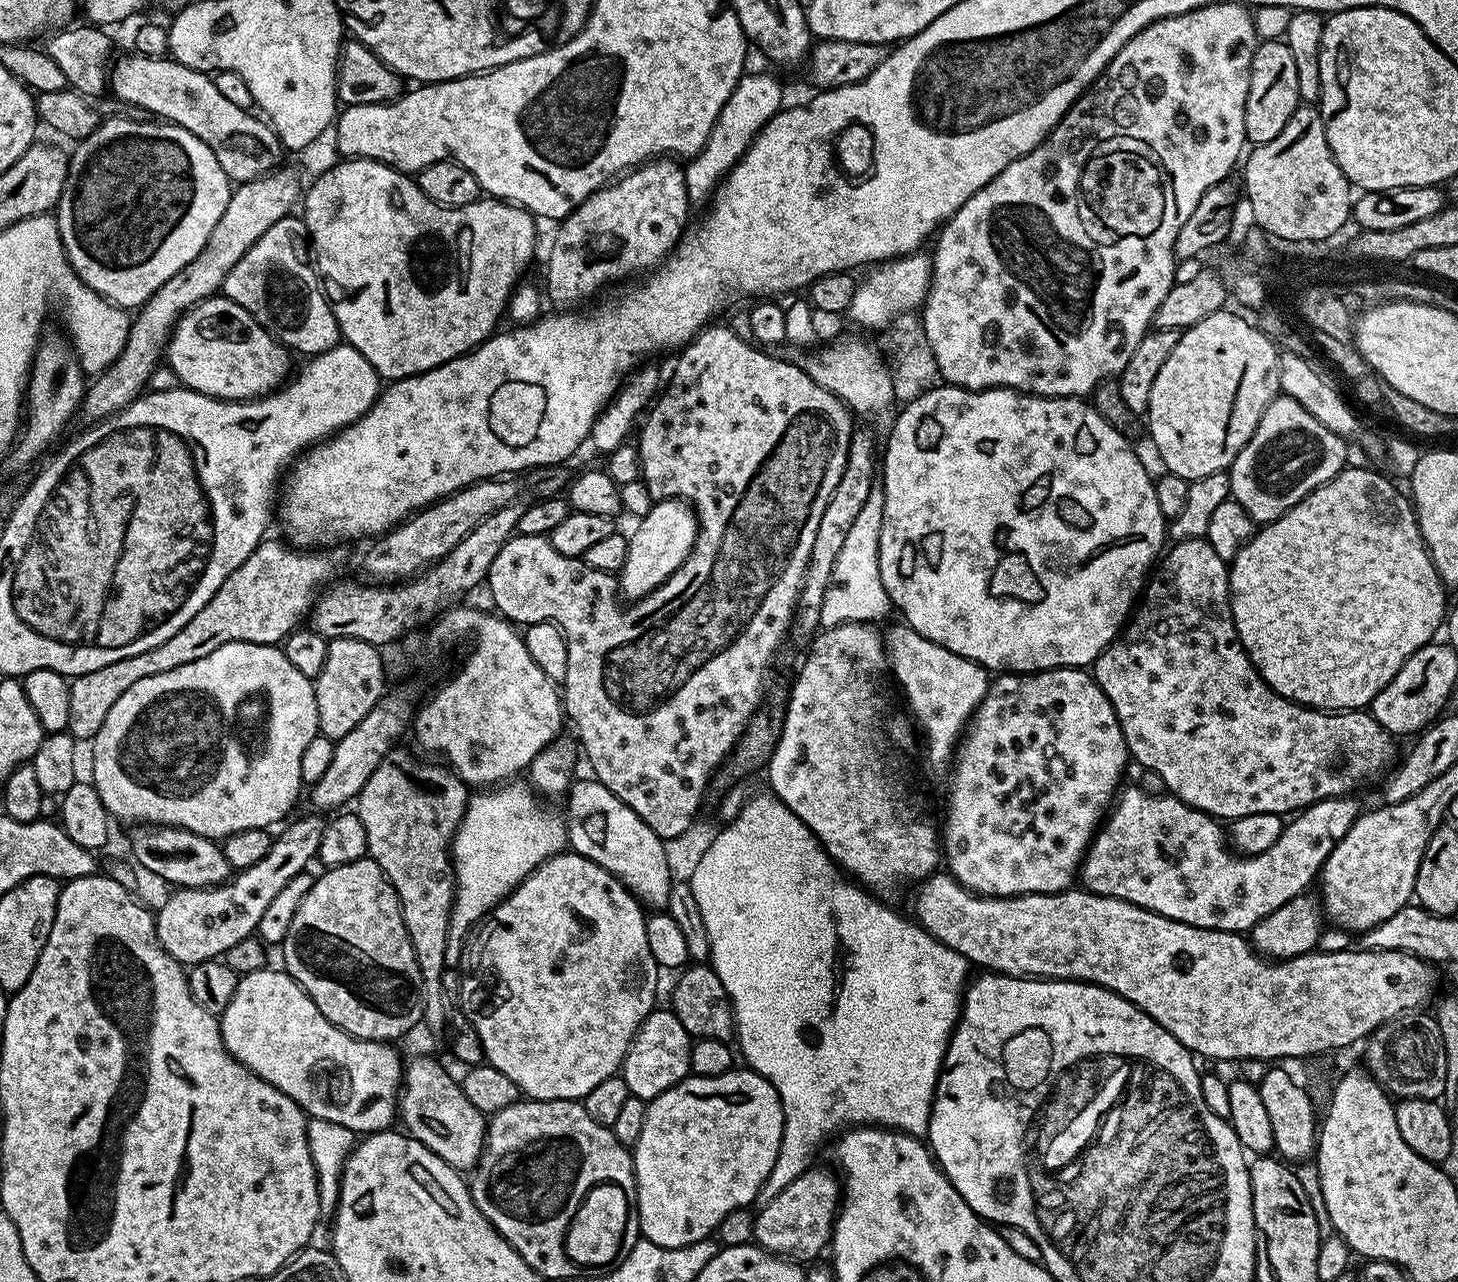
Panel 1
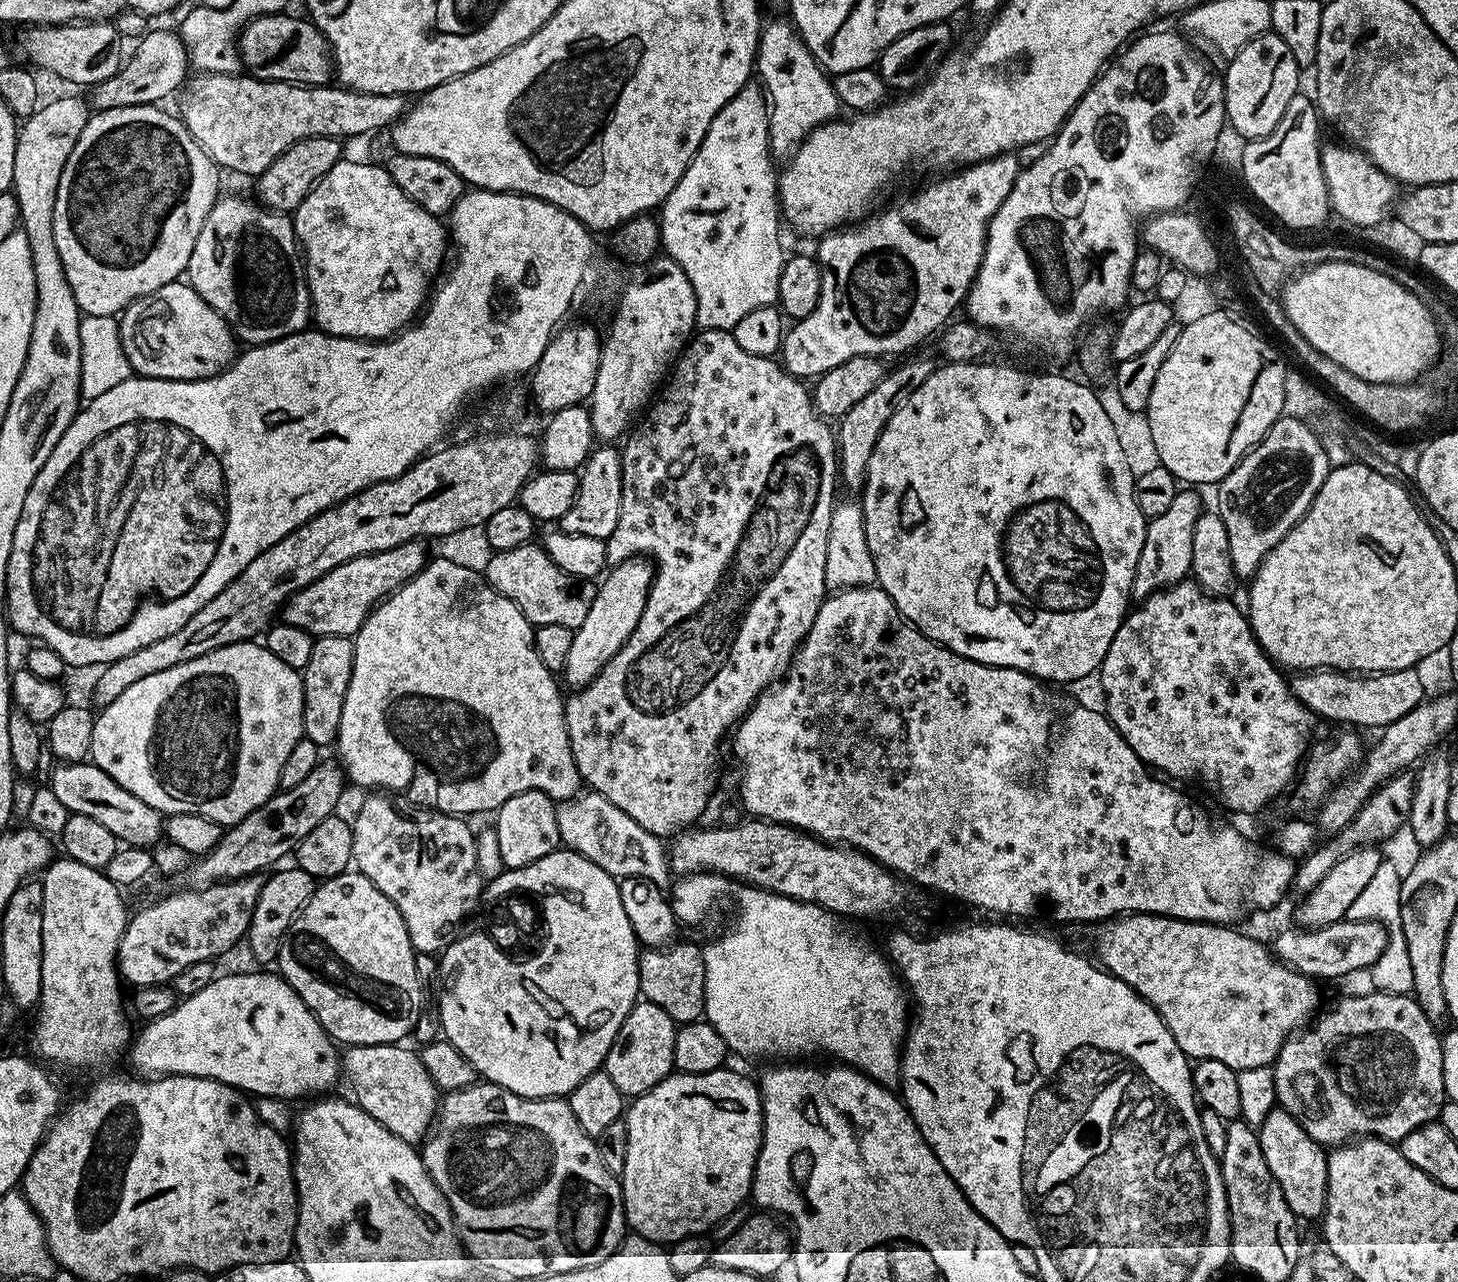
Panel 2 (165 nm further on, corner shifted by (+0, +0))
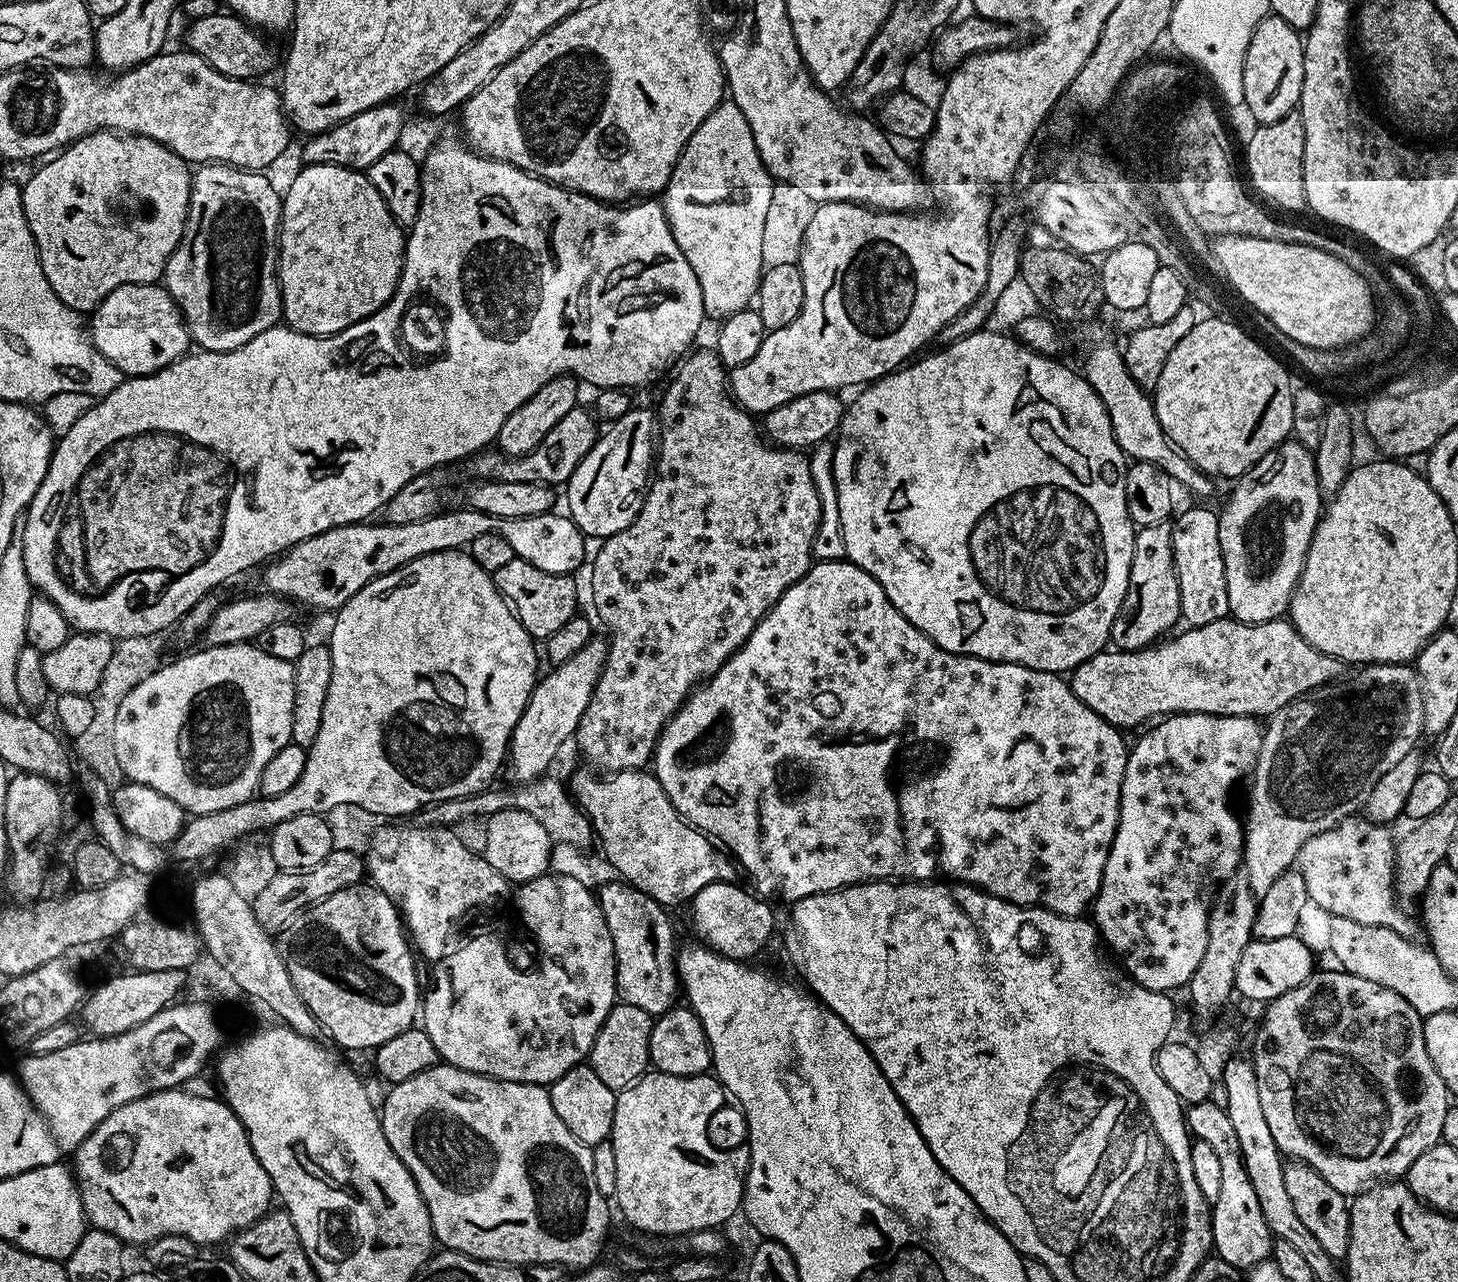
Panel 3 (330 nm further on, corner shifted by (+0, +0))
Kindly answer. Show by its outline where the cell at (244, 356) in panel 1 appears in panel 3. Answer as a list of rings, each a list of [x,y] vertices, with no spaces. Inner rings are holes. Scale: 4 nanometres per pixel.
[[[159,283],[118,286],[118,290],[111,292],[95,308],[92,318],[93,344],[125,377],[149,376],[169,368],[189,351],[190,337],[184,315],[172,301],[168,289]]]

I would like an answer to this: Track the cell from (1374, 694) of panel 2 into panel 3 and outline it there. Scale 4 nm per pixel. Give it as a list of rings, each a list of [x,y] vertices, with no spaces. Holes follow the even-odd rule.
[[[1225,618],[1183,630],[1181,636],[1173,635],[1168,638],[1173,640],[1165,639],[1139,652],[1094,654],[1072,669],[1072,693],[1094,714],[1127,730],[1143,720],[1189,712],[1271,718],[1282,706],[1331,685],[1346,672],[1344,661],[1310,646],[1288,618],[1261,624]]]

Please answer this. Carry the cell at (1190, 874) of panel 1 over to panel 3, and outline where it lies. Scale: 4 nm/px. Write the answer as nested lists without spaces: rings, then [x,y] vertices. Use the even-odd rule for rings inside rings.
[[[821,560],[813,563],[812,567],[794,586],[790,586],[778,598],[778,602],[762,617],[758,626],[746,638],[744,645],[722,665],[710,679],[705,680],[687,700],[673,714],[671,720],[665,724],[660,732],[660,740],[656,743],[654,753],[654,775],[659,780],[662,790],[670,798],[672,805],[678,809],[680,815],[694,828],[700,829],[705,836],[711,838],[717,845],[723,846],[730,853],[731,859],[752,879],[751,887],[757,896],[772,898],[781,896],[787,902],[795,902],[823,892],[836,892],[839,888],[849,884],[867,884],[869,882],[955,882],[960,886],[979,888],[981,892],[988,892],[1008,900],[1012,904],[1025,906],[1039,906],[1048,908],[1063,916],[1083,917],[1084,912],[1095,905],[1100,893],[1100,886],[1104,878],[1104,867],[1108,862],[1108,855],[1112,850],[1112,843],[1116,838],[1116,831],[1120,826],[1120,801],[1123,794],[1124,775],[1128,766],[1129,745],[1124,745],[1121,729],[1103,720],[1090,706],[1083,704],[1072,693],[1071,683],[1063,675],[1054,672],[1039,672],[1021,664],[1002,664],[999,660],[980,660],[977,656],[960,656],[956,652],[948,652],[931,640],[924,632],[918,631],[906,617],[899,612],[886,598],[882,586],[866,570],[853,564],[851,560]]]

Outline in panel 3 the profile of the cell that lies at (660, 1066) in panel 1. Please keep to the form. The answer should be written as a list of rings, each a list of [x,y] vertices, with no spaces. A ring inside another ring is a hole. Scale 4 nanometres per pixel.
[[[623,1002],[613,1004],[610,1014],[598,1030],[598,1038],[594,1038],[590,1066],[606,1086],[617,1090],[629,1088],[650,1068],[650,1030],[653,1017],[646,1010],[638,1010],[638,1006],[630,1006]]]

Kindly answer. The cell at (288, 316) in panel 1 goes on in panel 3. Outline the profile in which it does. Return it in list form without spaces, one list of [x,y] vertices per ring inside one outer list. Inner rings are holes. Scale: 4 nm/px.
[[[205,164],[195,169],[192,178],[192,193],[190,194],[190,206],[188,207],[188,221],[184,227],[182,238],[170,254],[170,258],[164,267],[162,277],[163,287],[172,295],[172,301],[179,306],[180,313],[184,315],[184,323],[188,325],[188,334],[193,341],[196,340],[201,349],[206,352],[229,352],[238,350],[238,346],[246,346],[250,338],[258,338],[262,330],[270,330],[281,323],[284,307],[280,297],[280,278],[278,275],[278,245],[280,243],[280,206],[281,193],[267,180],[265,173],[260,170],[247,168],[233,168],[230,164]]]

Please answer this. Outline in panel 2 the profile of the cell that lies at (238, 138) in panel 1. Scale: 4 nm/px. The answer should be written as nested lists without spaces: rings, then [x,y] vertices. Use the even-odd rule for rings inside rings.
[[[77,22],[74,24],[50,24],[47,26],[28,26],[17,40],[20,52],[29,60],[27,63],[33,69],[41,68],[44,72],[53,72],[60,80],[69,80],[72,84],[85,84],[91,86],[100,84],[106,78],[113,76],[120,68],[120,43],[122,37],[112,22]]]

